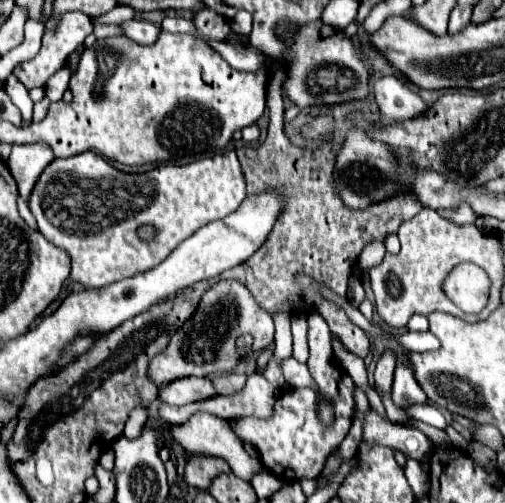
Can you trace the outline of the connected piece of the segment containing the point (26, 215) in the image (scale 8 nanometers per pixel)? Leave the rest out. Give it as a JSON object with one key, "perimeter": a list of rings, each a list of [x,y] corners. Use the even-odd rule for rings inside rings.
{"perimeter":[[[21,197],[18,198],[17,201],[18,204],[18,211],[20,216],[23,216],[23,220],[35,230],[35,232],[39,232],[39,228],[37,228],[37,222],[33,220],[33,214],[31,214],[31,210],[29,209],[26,202],[23,202],[23,199]]]}

